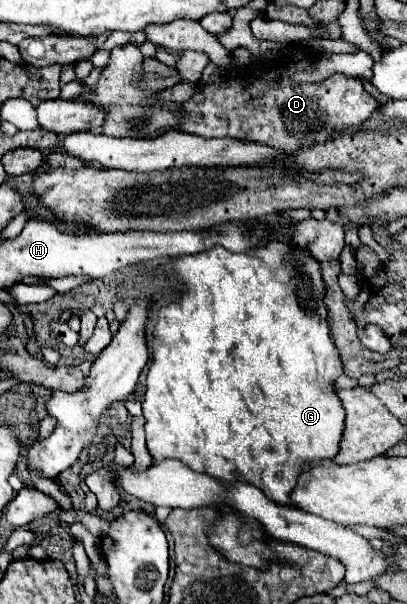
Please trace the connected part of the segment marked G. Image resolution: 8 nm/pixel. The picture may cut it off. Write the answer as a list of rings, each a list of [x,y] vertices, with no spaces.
[[[270,240],[262,248],[252,248],[250,252],[234,254],[226,248],[210,248],[200,254],[172,258],[166,264],[170,276],[186,286],[172,302],[164,304],[158,312],[158,322],[154,328],[154,344],[152,344],[152,366],[148,372],[148,388],[144,394],[142,410],[146,418],[146,444],[154,460],[178,458],[186,466],[196,472],[206,472],[214,478],[222,478],[226,482],[248,482],[258,488],[278,504],[292,504],[290,492],[296,486],[296,476],[304,466],[312,460],[322,462],[330,460],[338,452],[338,444],[344,430],[344,408],[332,390],[332,382],[342,374],[342,362],[338,348],[330,340],[328,330],[328,308],[324,304],[324,280],[320,262],[314,260],[302,248],[294,248],[294,244],[286,244],[286,240]]]

